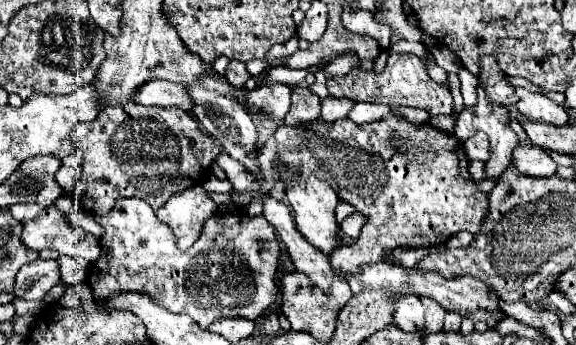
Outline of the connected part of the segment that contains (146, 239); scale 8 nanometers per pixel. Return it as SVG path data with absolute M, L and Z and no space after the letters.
M120 198L110 214L96 216L96 222L106 228L104 236L100 238L102 254L92 264L88 274L88 284L96 304L106 302L106 298L120 292L140 292L158 300L160 306L170 312L188 314L200 328L208 328L210 322L218 318L258 320L278 296L276 272L280 264L280 242L274 226L262 214L254 218L248 218L240 212L237 215L232 212L214 215L208 218L208 222L204 222L202 242L196 240L186 252L179 252L170 227L156 218L154 210L144 200Z

